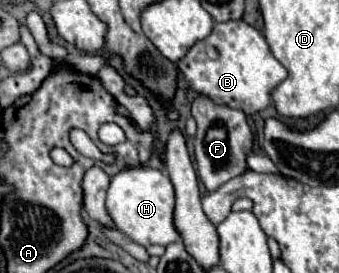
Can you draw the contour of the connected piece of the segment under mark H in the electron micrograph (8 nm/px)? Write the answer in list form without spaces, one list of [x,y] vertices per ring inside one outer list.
[[[145,165],[121,169],[117,175],[111,177],[105,207],[115,223],[115,229],[123,231],[143,247],[149,247],[149,245],[165,247],[179,239],[177,229],[173,227],[173,207],[175,207],[173,185],[169,175],[159,169],[145,167]]]

